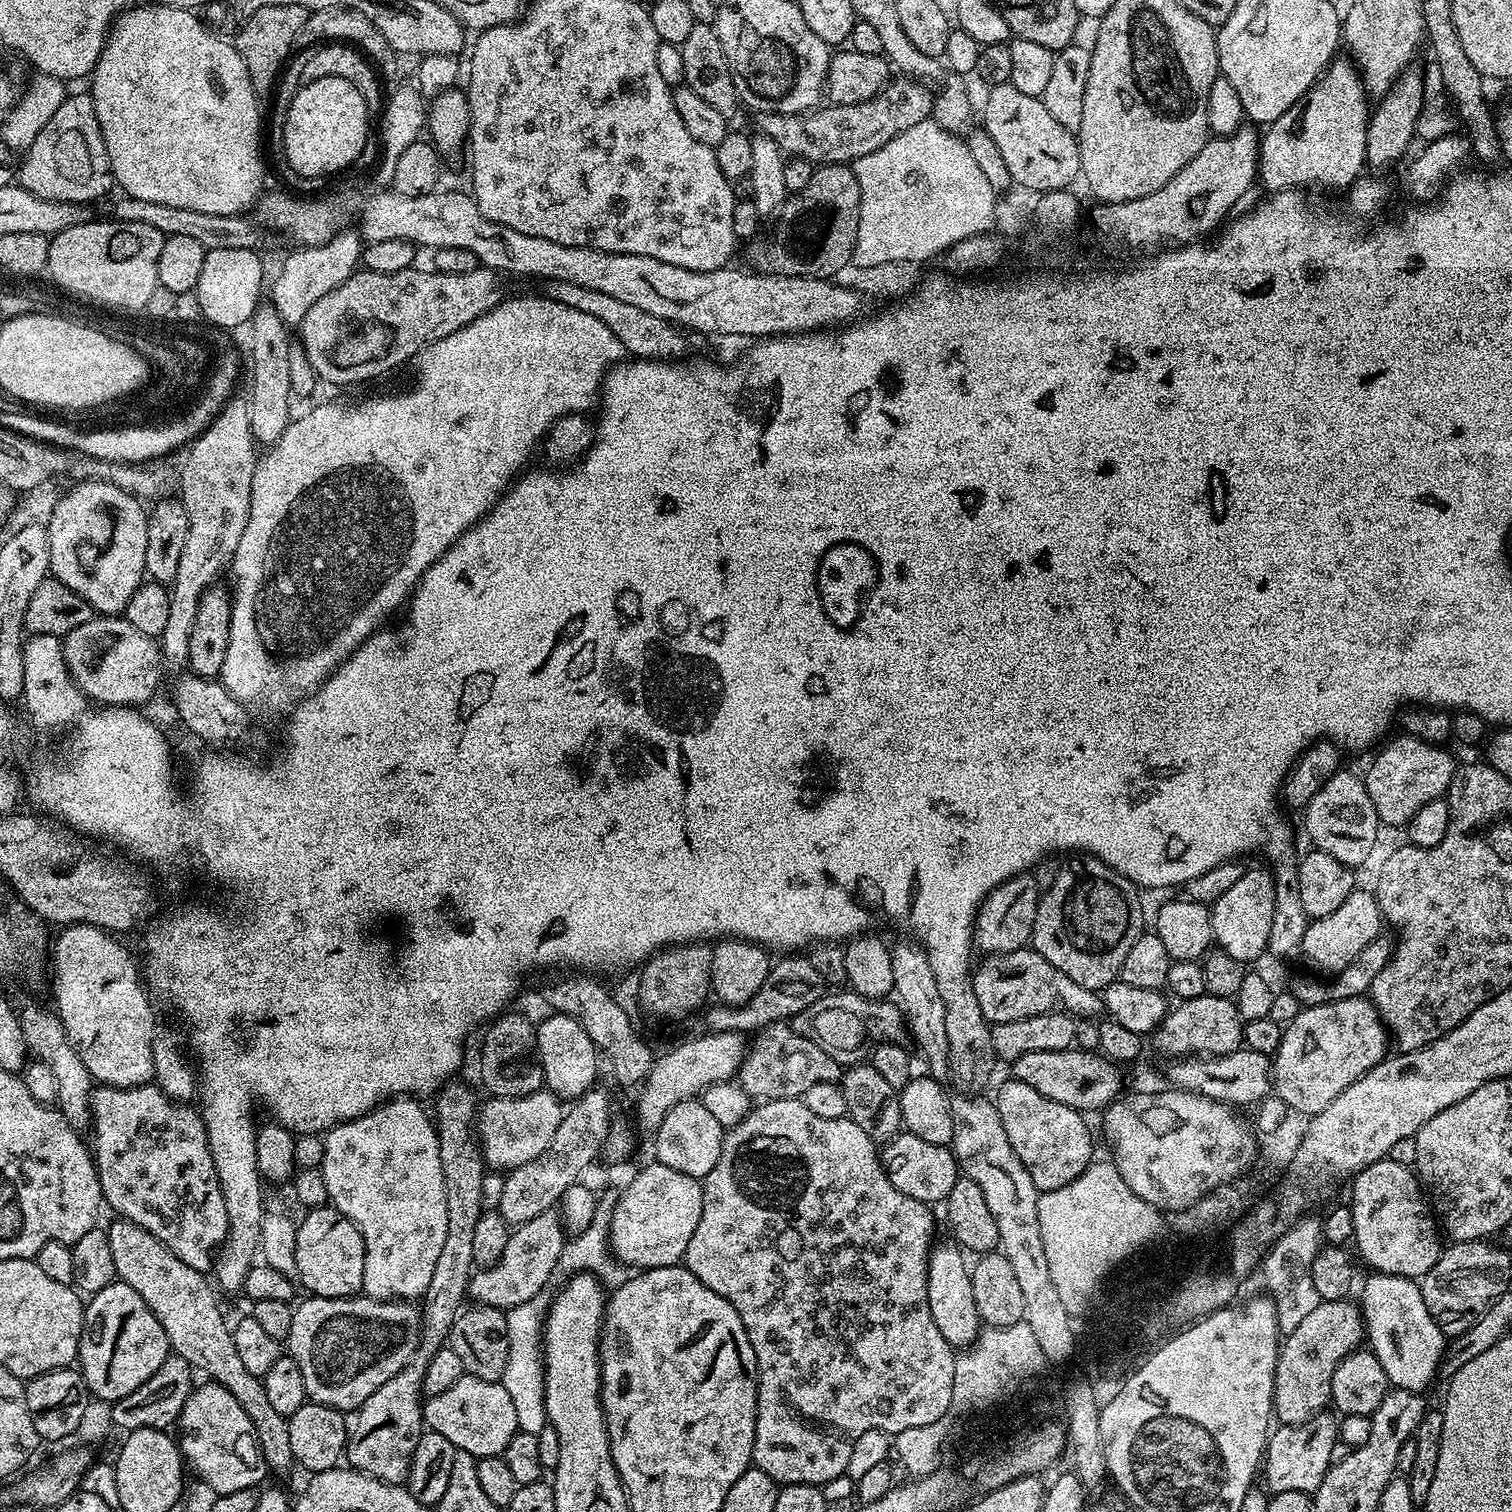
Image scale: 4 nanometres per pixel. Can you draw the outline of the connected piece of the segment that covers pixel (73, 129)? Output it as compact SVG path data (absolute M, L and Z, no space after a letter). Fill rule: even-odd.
M69 95L58 106L54 118L44 121L35 133L28 153L18 164L18 183L43 200L70 200L88 204L114 188L108 151L100 133L100 123L91 95Z

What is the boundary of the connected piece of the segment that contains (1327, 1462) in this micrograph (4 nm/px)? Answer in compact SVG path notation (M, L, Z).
M1280 1424L1269 1435L1262 1461L1262 1474L1267 1491L1275 1494L1286 1490L1298 1490L1314 1494L1333 1463L1336 1452L1336 1428L1328 1424L1325 1428Z

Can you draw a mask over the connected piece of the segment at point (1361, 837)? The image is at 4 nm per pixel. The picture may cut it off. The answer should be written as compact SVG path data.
M1347 770L1335 772L1326 786L1322 786L1322 790L1318 790L1314 798L1310 798L1302 815L1304 832L1315 851L1330 854L1330 858L1336 858L1353 870L1363 869L1366 857L1374 850L1374 842L1382 825L1359 775L1355 776Z

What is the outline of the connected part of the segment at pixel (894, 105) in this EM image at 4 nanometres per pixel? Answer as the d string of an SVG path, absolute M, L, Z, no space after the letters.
M896 78L889 82L874 98L866 102L857 104L837 104L829 103L829 108L825 106L817 107L815 110L798 116L781 116L772 114L767 117L766 135L773 140L784 154L792 158L803 158L813 165L825 164L848 164L855 162L866 154L874 154L890 138L902 134L902 130L910 130L918 122L929 119L934 112L934 92L927 88L927 83L916 78Z

